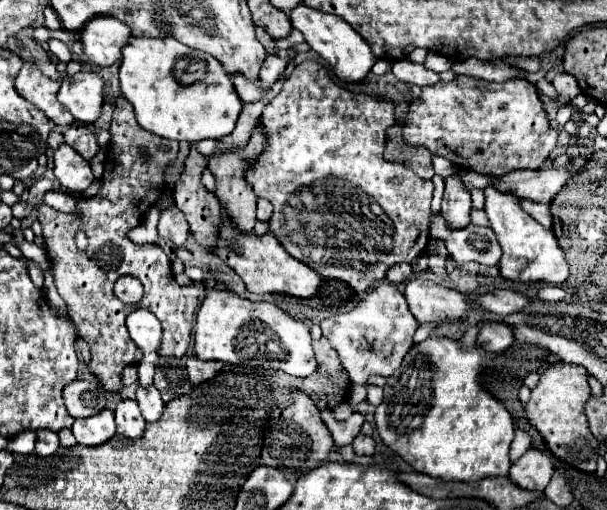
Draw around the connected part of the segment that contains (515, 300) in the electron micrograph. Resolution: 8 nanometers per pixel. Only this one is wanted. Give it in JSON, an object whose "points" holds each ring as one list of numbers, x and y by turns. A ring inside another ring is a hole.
{"points":[[496,289,492,293,484,293,476,299,484,309,496,313,496,315,510,315,514,311,520,311,522,307,526,307,526,303,530,303,530,299,526,299,520,293,514,291,504,291,504,289]]}

